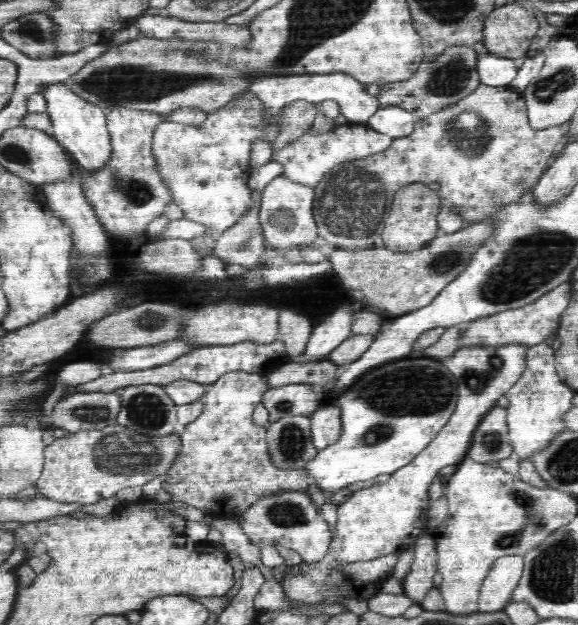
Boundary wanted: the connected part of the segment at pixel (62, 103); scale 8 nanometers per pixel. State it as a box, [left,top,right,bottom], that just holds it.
[38,82,112,173]

